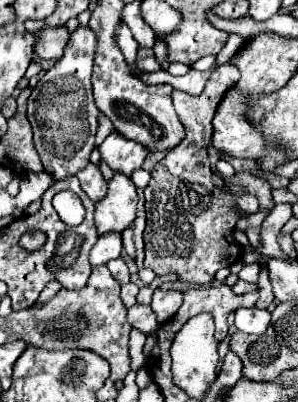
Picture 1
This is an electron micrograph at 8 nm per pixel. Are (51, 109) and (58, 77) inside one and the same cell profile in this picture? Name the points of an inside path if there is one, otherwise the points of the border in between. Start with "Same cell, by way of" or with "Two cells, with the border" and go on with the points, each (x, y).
Same cell, by way of (53, 93)

